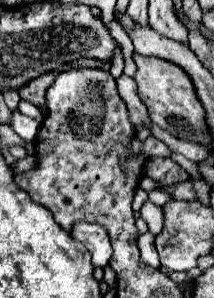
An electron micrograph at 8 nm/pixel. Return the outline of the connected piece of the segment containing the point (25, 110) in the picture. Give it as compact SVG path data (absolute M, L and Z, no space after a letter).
M20 102L20 112L24 114L24 116L28 116L28 118L34 118L34 120L38 120L38 122L42 122L42 118L44 118L44 114L42 114L42 110L40 108L36 108L34 104L30 104L30 102Z

